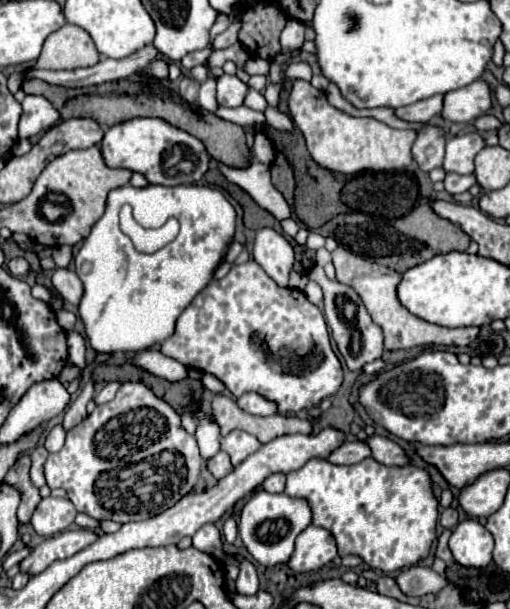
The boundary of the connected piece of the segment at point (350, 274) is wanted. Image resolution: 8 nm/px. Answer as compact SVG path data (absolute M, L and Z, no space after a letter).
M338 247L332 251L332 261L336 267L336 281L350 285L362 299L364 307L368 309L372 321L382 327L384 331L384 349L396 351L396 349L410 349L416 345L456 345L464 347L470 345L478 337L478 327L460 327L460 329L446 329L440 325L432 325L428 321L422 321L420 317L414 317L402 303L398 301L396 287L402 279L400 273L372 263L368 259L362 259L356 253L348 253L344 247Z

